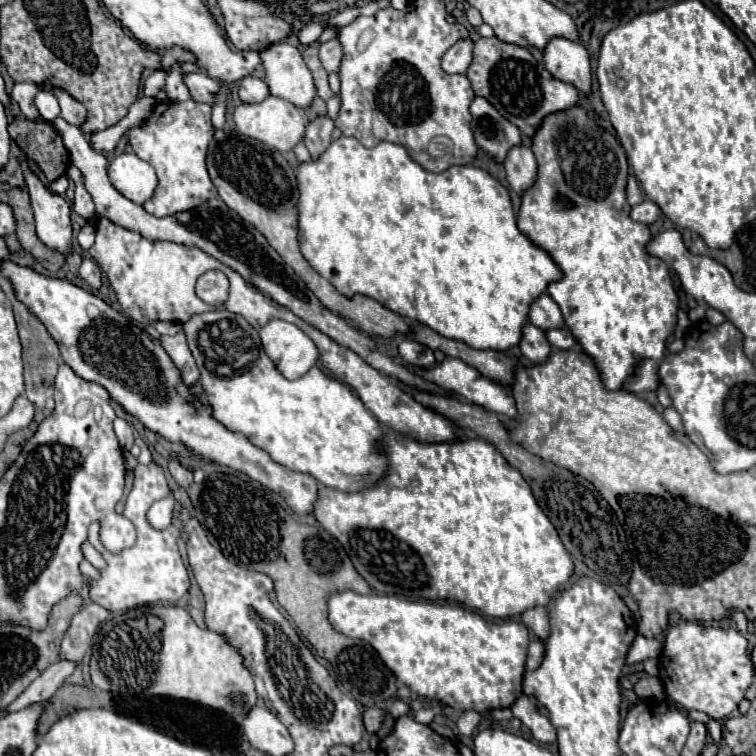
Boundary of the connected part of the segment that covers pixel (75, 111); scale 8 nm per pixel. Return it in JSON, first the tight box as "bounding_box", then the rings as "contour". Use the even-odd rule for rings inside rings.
{"bounding_box":[54,88,86,126],"contour":[[[56,88],[56,90],[54,90],[54,96],[58,98],[60,108],[62,108],[60,116],[62,116],[68,124],[80,126],[80,124],[86,120],[86,108],[84,108],[80,102],[76,102],[76,100],[66,92],[66,90]]]}

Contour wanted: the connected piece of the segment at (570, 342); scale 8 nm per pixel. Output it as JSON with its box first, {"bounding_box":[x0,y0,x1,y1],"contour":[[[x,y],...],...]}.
{"bounding_box":[546,328,576,350],"contour":[[[552,328],[552,330],[546,330],[546,338],[548,342],[554,346],[554,348],[560,348],[560,350],[568,350],[576,344],[574,336],[570,334],[568,328]]]}

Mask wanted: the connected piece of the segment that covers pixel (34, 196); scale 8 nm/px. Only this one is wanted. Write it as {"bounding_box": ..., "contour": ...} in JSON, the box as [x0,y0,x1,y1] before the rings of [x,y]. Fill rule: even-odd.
{"bounding_box":[22,162,72,256],"contour":[[[22,162],[24,178],[28,184],[38,238],[52,250],[68,256],[72,254],[72,224],[70,224],[70,206],[68,202],[50,192],[28,168],[28,162]]]}

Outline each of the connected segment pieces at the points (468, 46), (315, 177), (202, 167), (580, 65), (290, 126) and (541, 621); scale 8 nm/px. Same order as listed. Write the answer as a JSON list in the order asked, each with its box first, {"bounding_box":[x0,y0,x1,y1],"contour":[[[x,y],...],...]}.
[{"bounding_box":[442,40,472,74],"contour":[[[472,40],[456,42],[444,56],[442,56],[442,70],[446,74],[464,74],[472,62]]]},{"bounding_box":[296,136,562,350],"contour":[[[340,136],[338,140],[332,140],[326,152],[322,152],[316,160],[300,162],[296,166],[296,180],[298,180],[298,244],[302,256],[308,260],[308,264],[322,274],[328,282],[336,286],[338,292],[352,296],[352,294],[364,294],[386,306],[388,310],[406,316],[410,320],[418,320],[420,324],[426,324],[434,332],[438,332],[444,338],[460,340],[472,348],[478,350],[508,350],[518,344],[522,336],[522,326],[528,320],[528,306],[546,290],[546,286],[562,276],[560,268],[552,262],[552,258],[538,246],[534,246],[530,240],[526,240],[524,234],[520,234],[516,226],[516,216],[512,210],[512,200],[508,190],[494,180],[486,170],[476,166],[450,166],[448,170],[434,174],[418,166],[408,152],[400,144],[392,144],[382,140],[374,148],[364,148],[354,136]]]},{"bounding_box":[128,102,216,216],"contour":[[[158,102],[150,118],[128,132],[128,140],[138,158],[156,166],[158,186],[150,200],[144,202],[144,210],[154,216],[170,216],[176,212],[186,212],[202,206],[204,202],[216,198],[212,192],[212,180],[206,170],[208,142],[214,136],[212,126],[212,106],[200,102]]]},{"bounding_box":[544,38,592,96],"contour":[[[554,38],[544,48],[548,72],[566,84],[572,84],[582,96],[592,94],[592,68],[586,48],[580,42]]]},{"bounding_box":[234,96,304,152],"contour":[[[268,96],[266,100],[262,102],[256,102],[256,104],[238,104],[234,108],[234,124],[236,124],[236,130],[244,136],[250,136],[250,138],[256,138],[264,144],[268,144],[270,148],[274,150],[280,150],[280,152],[288,152],[292,150],[302,138],[304,138],[304,116],[302,112],[290,104],[288,100],[282,100],[278,96]]]},{"bounding_box":[520,606,550,640],"contour":[[[544,606],[530,608],[530,610],[526,610],[520,618],[522,618],[522,622],[524,622],[540,640],[546,640],[546,638],[548,638],[550,628],[548,628],[548,618],[546,618],[546,608],[544,608]]]}]

